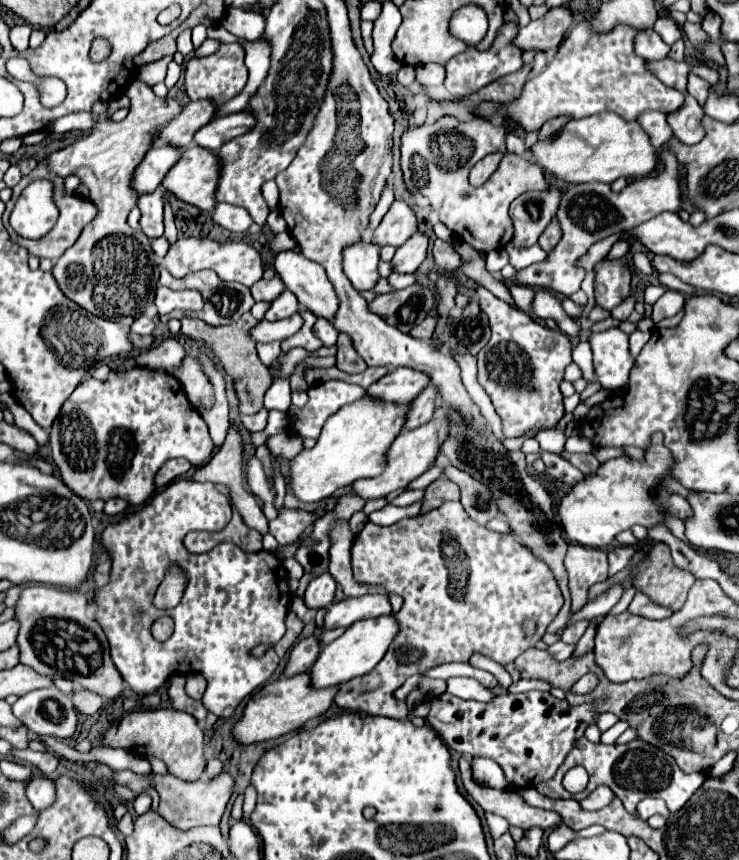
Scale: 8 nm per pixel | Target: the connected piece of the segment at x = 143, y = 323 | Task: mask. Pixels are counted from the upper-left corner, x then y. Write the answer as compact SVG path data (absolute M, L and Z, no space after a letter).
M148 316L136 318L136 322L132 324L132 332L136 332L136 334L152 334L154 332L154 320L148 318Z

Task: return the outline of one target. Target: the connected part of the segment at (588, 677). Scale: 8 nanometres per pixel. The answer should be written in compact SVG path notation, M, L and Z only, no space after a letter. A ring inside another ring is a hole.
M588 673L581 677L572 687L572 692L578 694L586 694L595 689L598 685L599 680L593 673ZM578 690L578 691L577 691Z

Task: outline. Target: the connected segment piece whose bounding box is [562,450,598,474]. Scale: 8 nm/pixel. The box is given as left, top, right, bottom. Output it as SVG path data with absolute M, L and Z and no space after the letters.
M562 452L562 458L568 460L572 466L576 466L580 472L588 474L592 470L596 470L598 466L598 460L594 458L594 454L572 454L572 452Z

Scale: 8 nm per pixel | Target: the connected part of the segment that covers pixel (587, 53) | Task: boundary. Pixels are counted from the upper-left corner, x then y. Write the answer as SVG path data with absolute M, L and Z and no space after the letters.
M586 18L570 30L568 38L560 44L546 70L540 76L530 78L516 100L506 104L480 102L480 106L474 108L474 114L484 120L512 120L524 132L538 132L544 122L558 116L580 120L600 112L616 112L624 120L632 122L644 110L658 110L664 114L676 112L684 104L686 94L664 86L648 70L648 60L634 52L638 32L638 28L628 24L618 24L608 32L596 32L592 28L592 18Z

